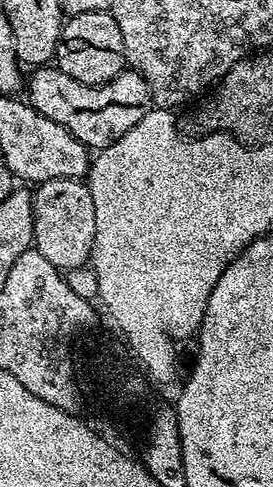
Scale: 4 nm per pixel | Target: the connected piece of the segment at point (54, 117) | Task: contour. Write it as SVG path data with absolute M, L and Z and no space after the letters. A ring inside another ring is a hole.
M54 65L37 67L30 73L32 75L26 80L25 92L27 91L26 98L36 113L69 129L69 133L73 133L73 137L77 137L77 141L81 141L88 149L113 145L125 137L125 133L129 133L129 129L133 129L133 125L137 125L145 113L153 110L151 90L145 77L130 69L123 70L116 79L102 83L99 87L73 81L69 73L60 71Z

